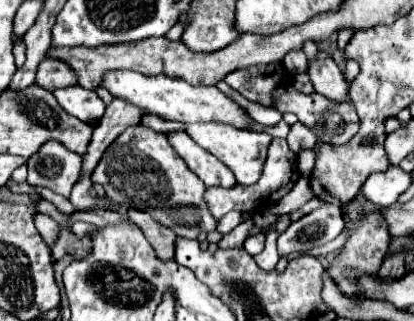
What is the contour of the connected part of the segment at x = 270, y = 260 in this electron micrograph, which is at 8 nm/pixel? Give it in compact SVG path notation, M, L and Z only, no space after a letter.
M270 231L268 235L266 235L266 249L260 253L260 255L256 255L254 257L254 261L258 263L258 267L264 271L266 269L266 273L268 271L272 271L274 267L276 267L276 263L278 263L278 259L280 259L280 255L278 255L278 251L276 251L276 231Z

